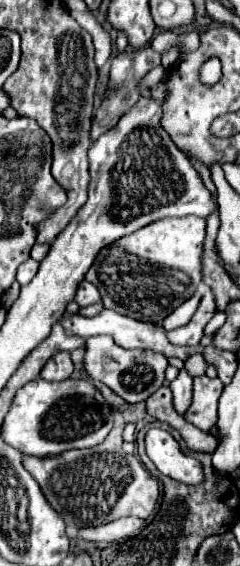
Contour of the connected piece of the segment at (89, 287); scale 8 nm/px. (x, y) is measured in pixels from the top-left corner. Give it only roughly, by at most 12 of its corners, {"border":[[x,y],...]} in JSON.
{"border":[[92,283],[78,285],[76,303],[88,307],[100,301]]}

